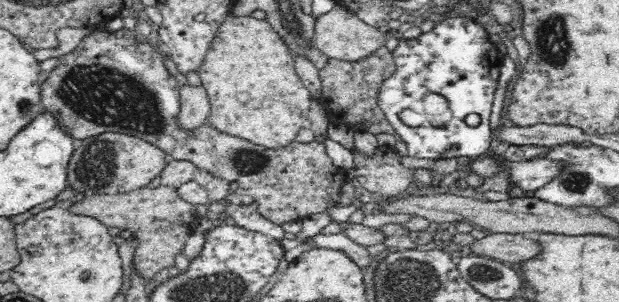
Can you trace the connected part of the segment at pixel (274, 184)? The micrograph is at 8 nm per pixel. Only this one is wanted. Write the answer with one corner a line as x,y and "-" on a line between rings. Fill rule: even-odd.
95,27
74,50
58,57
58,66
42,84
40,99
45,112
49,113
60,131
70,139
84,141
100,134
119,133
146,140
163,150
169,161
187,160
198,169
226,179
229,182
229,193
224,200
238,206
256,203
257,213
276,224
303,221
310,214
326,212
340,200
342,186
347,180
346,169
334,164
324,144
294,141
284,148
272,150
210,126
202,125
189,130
180,123
179,88
180,82
166,68
164,52
158,52
158,48
146,39
140,41
134,30
97,30

